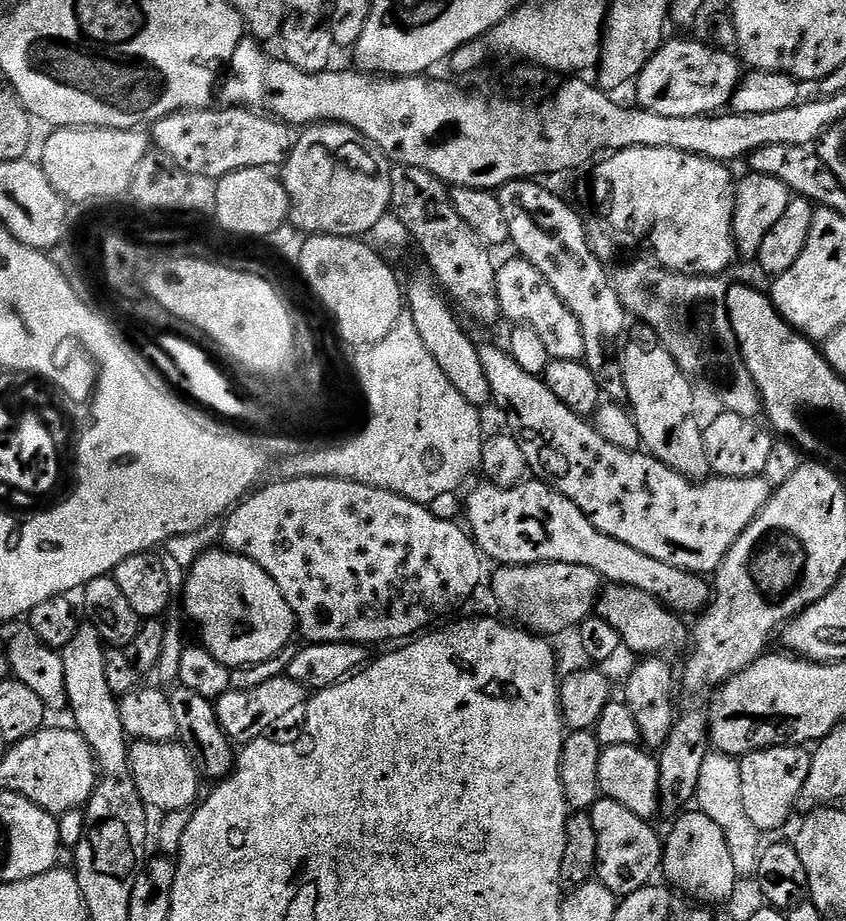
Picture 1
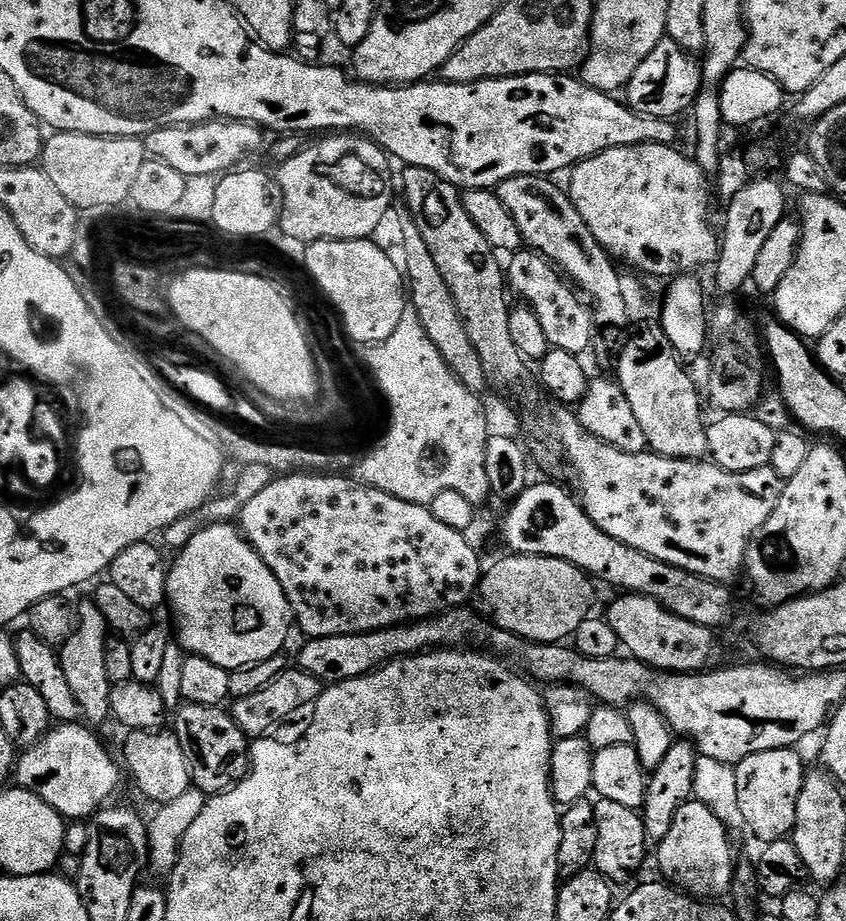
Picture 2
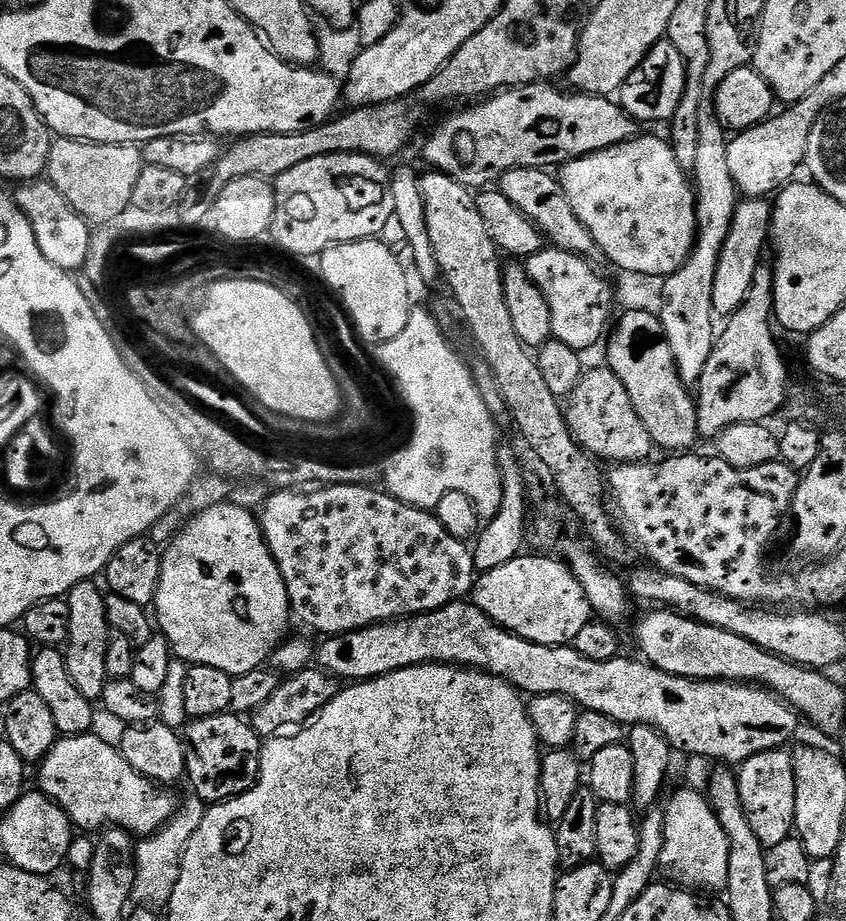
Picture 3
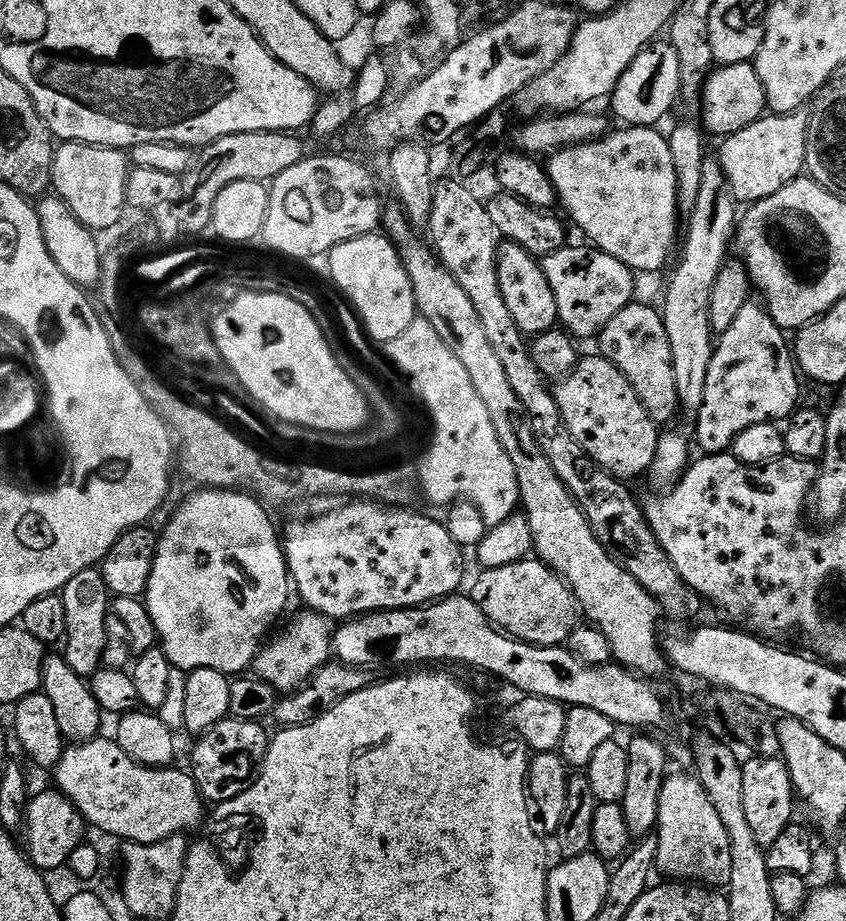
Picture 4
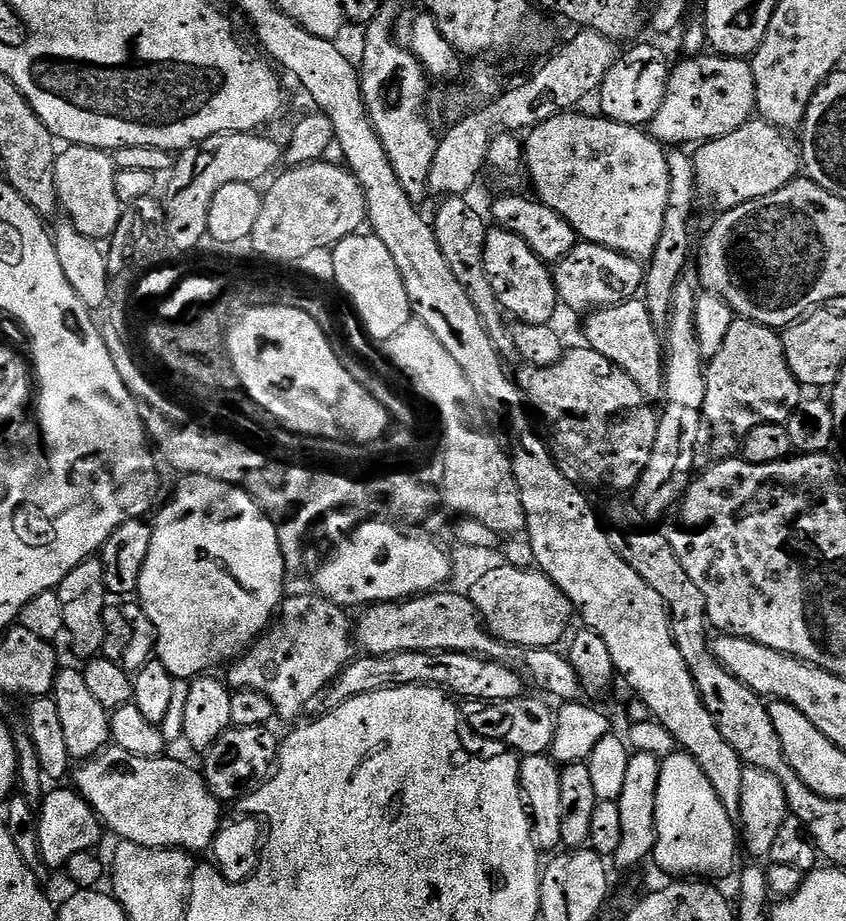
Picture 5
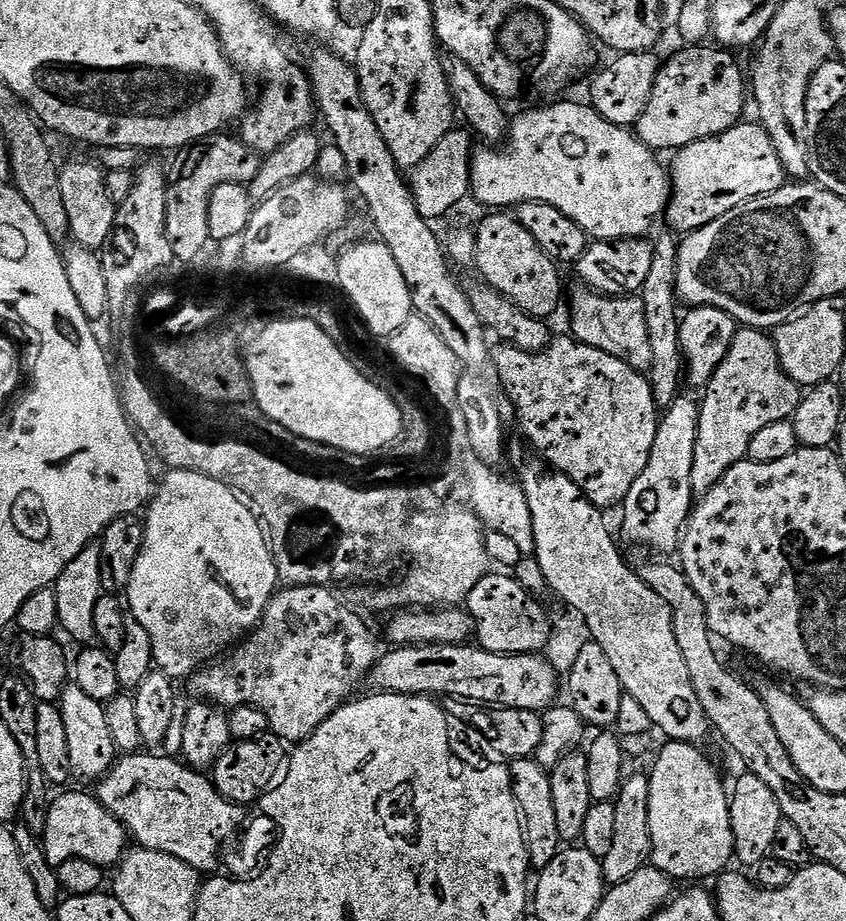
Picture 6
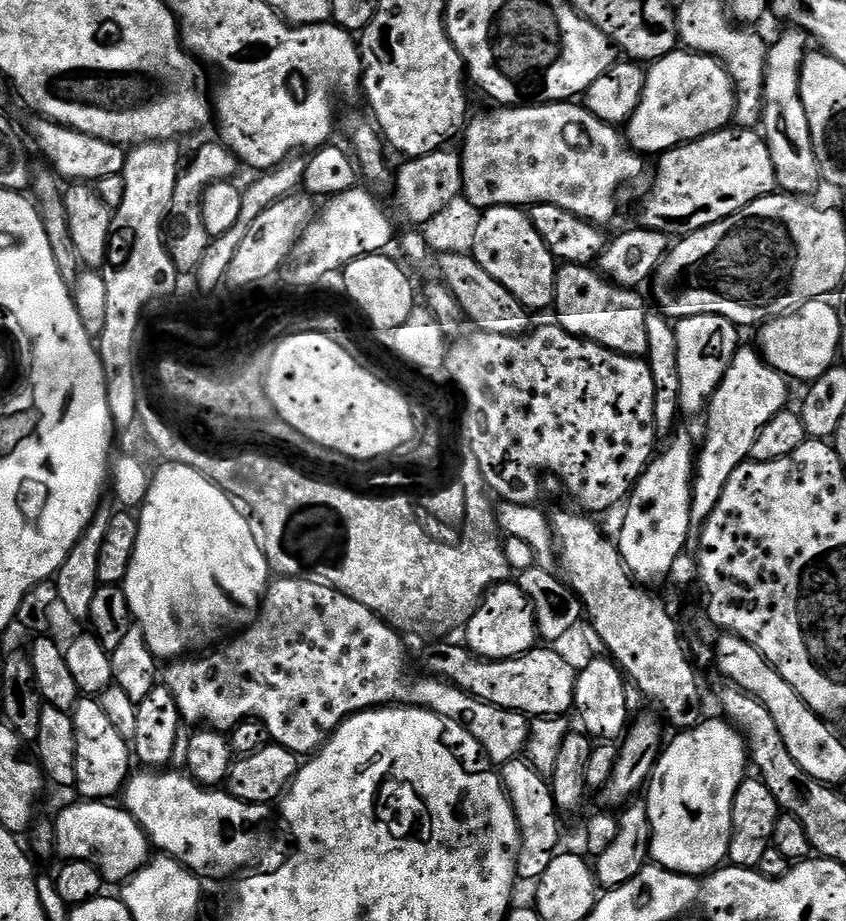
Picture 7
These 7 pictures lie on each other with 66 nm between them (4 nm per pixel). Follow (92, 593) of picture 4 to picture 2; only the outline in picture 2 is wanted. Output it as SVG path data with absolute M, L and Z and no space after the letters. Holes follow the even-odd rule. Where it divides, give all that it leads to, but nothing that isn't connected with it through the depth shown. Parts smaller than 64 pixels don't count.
M88 602L78 608L76 631L58 652L62 662L62 674L66 674L66 683L70 685L74 698L78 698L81 717L92 726L97 726L96 724L102 723L104 719L107 721L112 714L110 694L113 684L110 678L106 678L106 646L109 639L110 629L98 606L95 602Z

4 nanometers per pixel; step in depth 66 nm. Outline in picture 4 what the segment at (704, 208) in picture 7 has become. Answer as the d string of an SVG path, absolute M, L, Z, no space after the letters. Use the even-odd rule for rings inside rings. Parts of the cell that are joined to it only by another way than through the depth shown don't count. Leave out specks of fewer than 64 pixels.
M782 112L765 114L746 130L723 137L718 153L721 168L728 180L728 188L737 201L754 205L757 200L770 198L782 190L791 180L805 171L806 138L808 137L808 112Z

